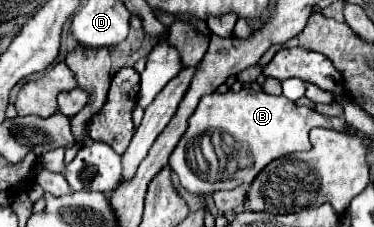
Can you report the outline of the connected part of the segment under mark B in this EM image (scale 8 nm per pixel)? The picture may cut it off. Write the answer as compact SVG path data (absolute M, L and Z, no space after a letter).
M245 88L241 92L213 92L201 98L189 118L189 128L175 146L169 166L179 176L181 186L191 194L201 196L231 190L239 184L251 184L255 174L271 160L309 150L309 130L315 126L333 128L337 132L357 132L343 118L323 116L309 106L295 106L285 96L269 96Z

